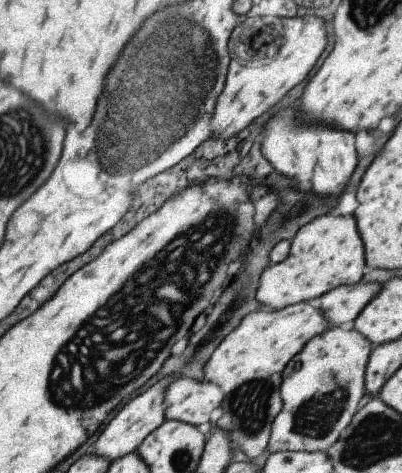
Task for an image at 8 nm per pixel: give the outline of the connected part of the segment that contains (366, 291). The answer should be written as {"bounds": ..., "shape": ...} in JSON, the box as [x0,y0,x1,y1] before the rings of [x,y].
{"bounds":[308,282,379,327],"shape":[[[358,282],[331,289],[308,303],[322,310],[328,327],[336,327],[343,322],[351,322],[361,309],[379,292],[379,282]]]}

